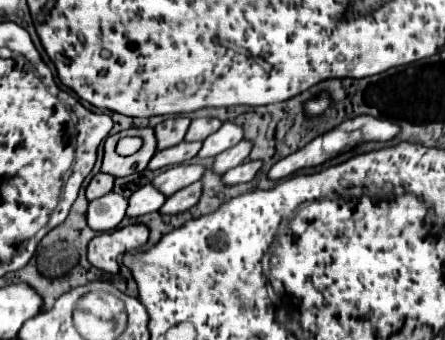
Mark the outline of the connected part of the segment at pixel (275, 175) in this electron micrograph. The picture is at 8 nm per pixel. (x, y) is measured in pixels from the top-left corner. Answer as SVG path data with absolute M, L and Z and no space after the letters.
M315 138L313 142L309 142L301 150L293 152L293 154L281 158L277 164L273 164L267 178L275 182L275 180L287 178L287 176L291 176L291 174L295 174L299 170L321 166L325 160L327 160L327 154L323 154L323 150L321 150L321 138Z

